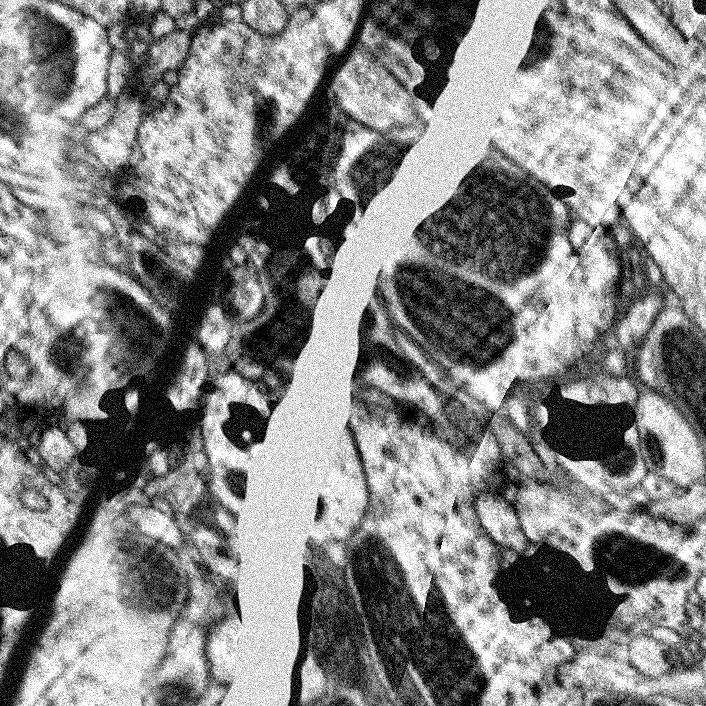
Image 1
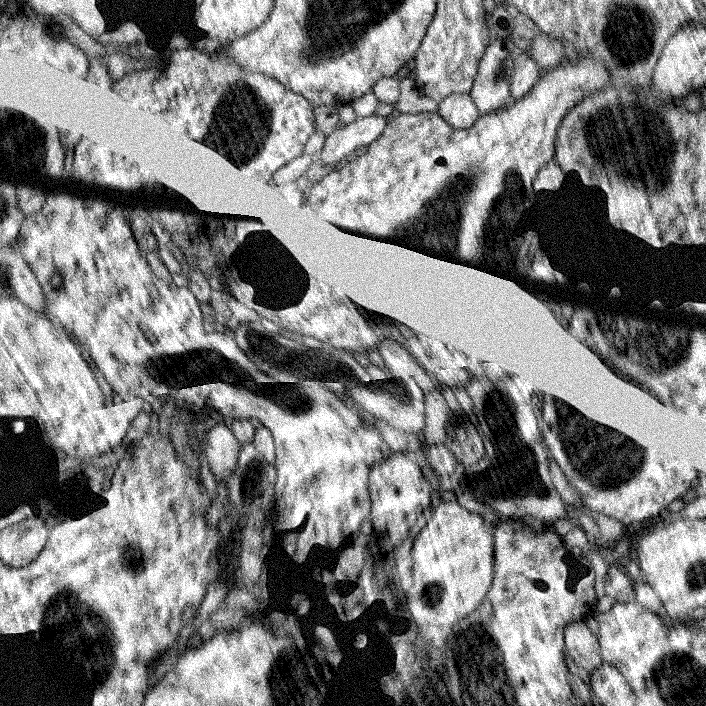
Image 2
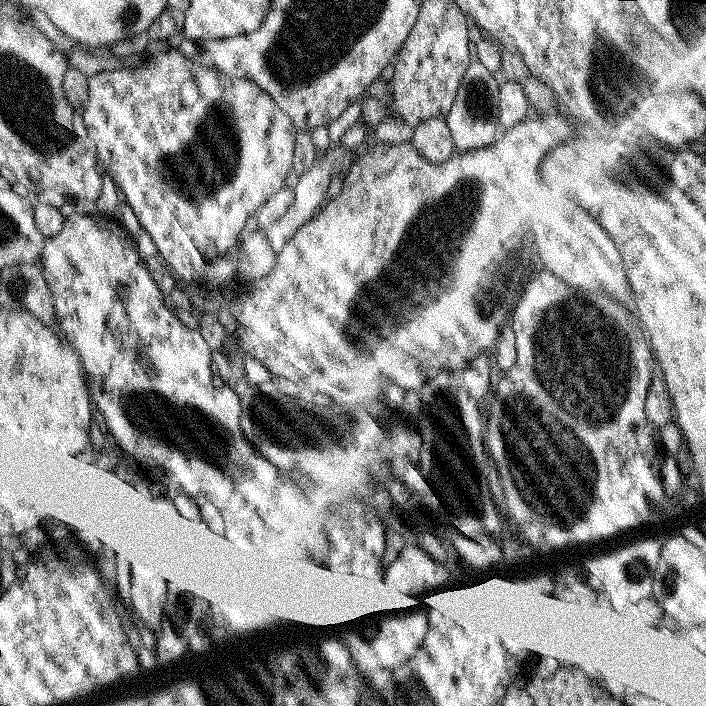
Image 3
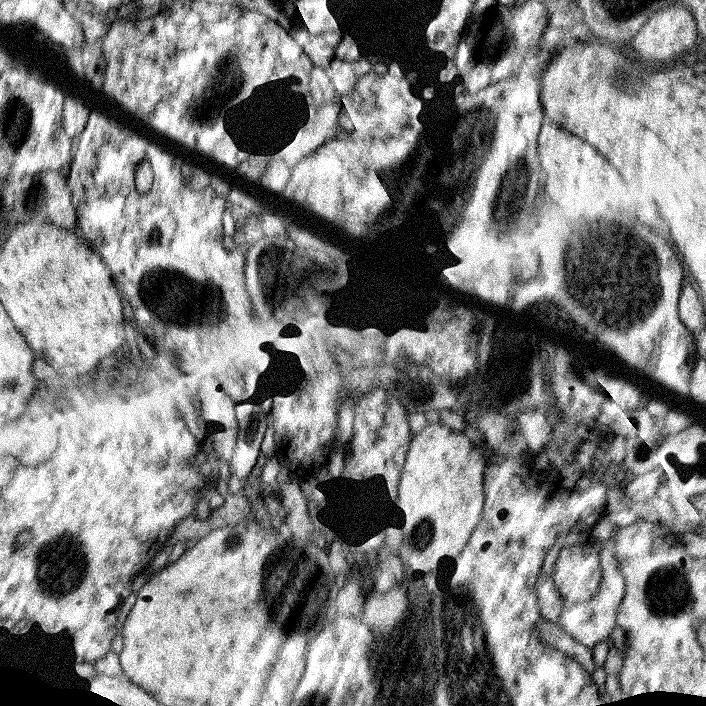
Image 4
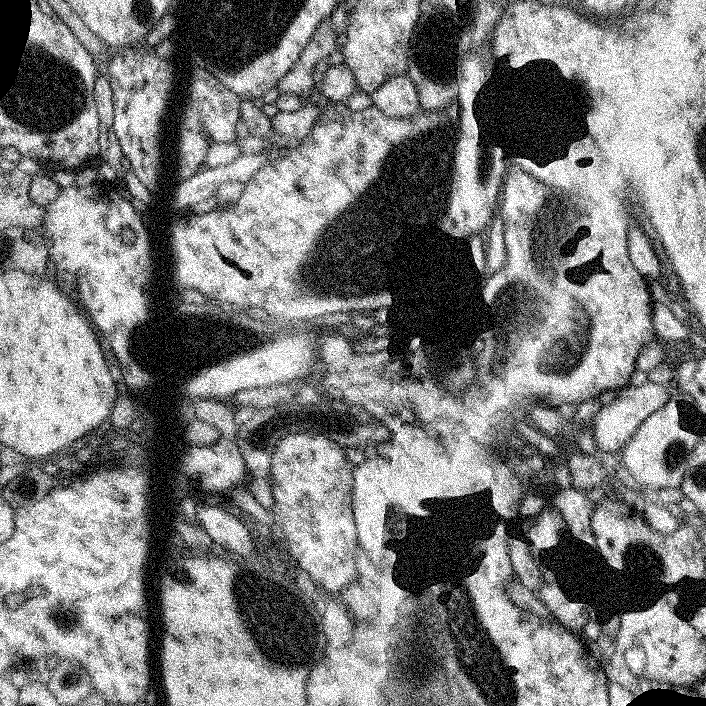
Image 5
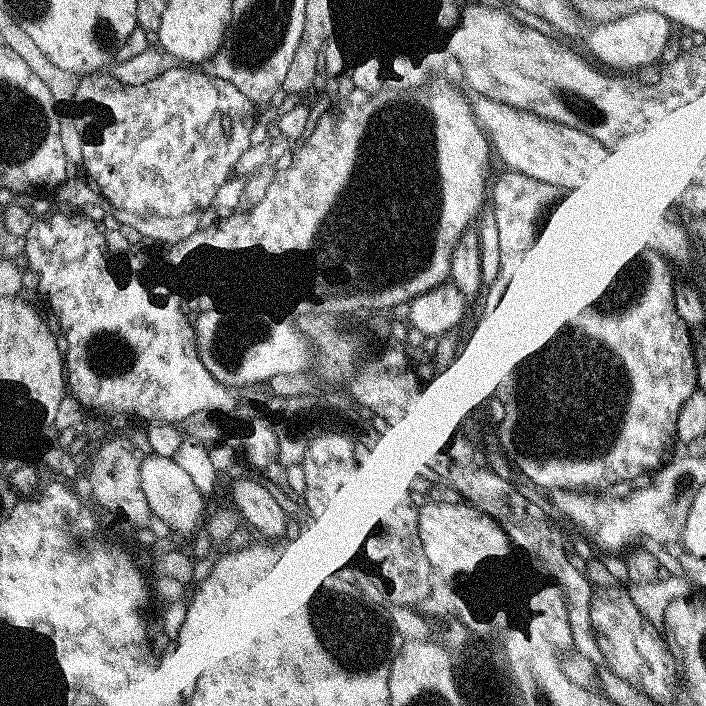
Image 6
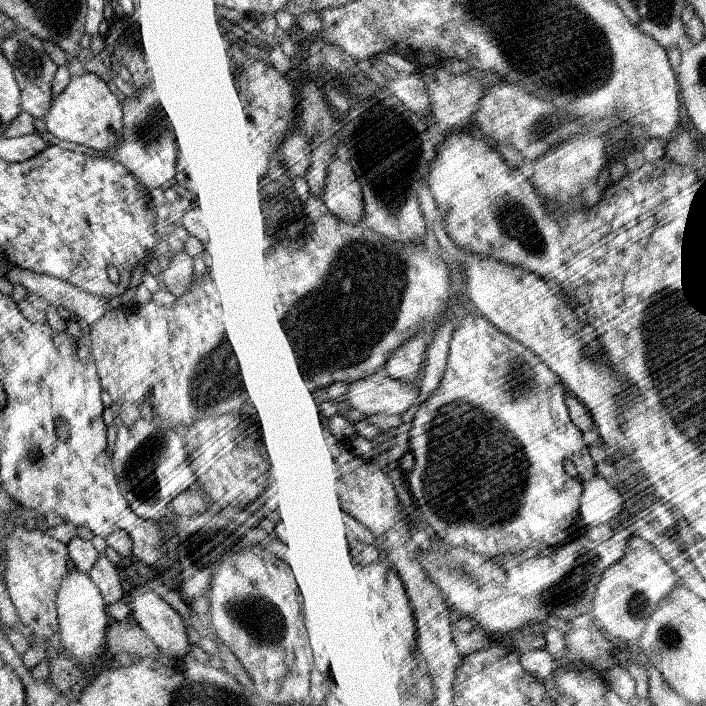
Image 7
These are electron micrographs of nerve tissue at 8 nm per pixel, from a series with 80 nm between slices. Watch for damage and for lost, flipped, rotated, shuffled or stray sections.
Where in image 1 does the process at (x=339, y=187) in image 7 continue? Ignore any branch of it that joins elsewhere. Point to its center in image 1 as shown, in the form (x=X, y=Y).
(x=263, y=13)

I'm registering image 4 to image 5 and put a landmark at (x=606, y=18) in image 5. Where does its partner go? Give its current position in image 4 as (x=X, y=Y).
(x=646, y=73)

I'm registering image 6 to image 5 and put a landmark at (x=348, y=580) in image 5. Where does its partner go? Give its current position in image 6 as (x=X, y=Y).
(x=416, y=590)

